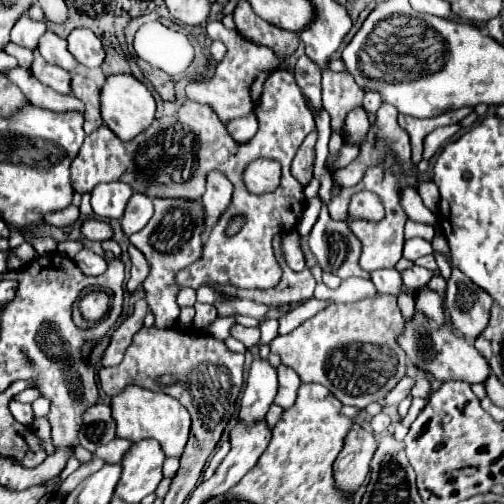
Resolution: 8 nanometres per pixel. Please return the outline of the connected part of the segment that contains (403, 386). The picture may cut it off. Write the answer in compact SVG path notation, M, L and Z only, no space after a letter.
M403 377L403 379L397 383L397 387L391 389L391 395L385 395L383 407L399 405L399 401L405 399L405 397L409 395L409 391L411 391L411 383L413 383L413 381L415 381L415 379L411 379L411 377Z

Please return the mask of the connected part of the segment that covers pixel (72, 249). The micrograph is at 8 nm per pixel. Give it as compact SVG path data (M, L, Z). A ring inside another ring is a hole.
M63 241L63 243L59 243L57 249L59 249L59 253L65 253L67 257L73 259L83 249L83 245L79 241Z

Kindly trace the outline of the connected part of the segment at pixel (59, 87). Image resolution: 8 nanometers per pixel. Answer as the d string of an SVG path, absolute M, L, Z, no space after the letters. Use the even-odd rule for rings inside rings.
M35 49L33 51L33 63L31 63L31 71L33 75L43 83L43 85L49 85L53 87L55 91L59 93L71 93L71 87L69 87L69 79L71 79L71 73L69 71L63 71L61 67L51 67L49 63L43 61L41 53Z

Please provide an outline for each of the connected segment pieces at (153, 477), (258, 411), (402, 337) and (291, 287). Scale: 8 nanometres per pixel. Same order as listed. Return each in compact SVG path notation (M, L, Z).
M151 439L133 443L127 457L123 457L123 473L115 495L127 503L139 503L143 497L155 493L163 479L163 461L165 453L159 443Z
M255 359L249 377L247 387L241 397L241 411L239 411L239 423L253 425L261 419L265 419L277 391L277 371L269 365L269 361Z
M415 313L413 319L405 321L405 327L397 337L397 345L405 351L411 365L425 373L431 373L439 381L459 379L465 383L483 383L483 379L489 375L489 367L483 355L479 355L479 351L465 337L457 337L447 323L437 327L423 313Z
M280 234L274 237L272 245L276 258L280 258L283 270L281 281L271 291L251 291L251 299L271 307L283 307L289 303L301 303L311 299L317 285L311 269L305 269L305 273L295 273L293 269L289 269L282 255Z

